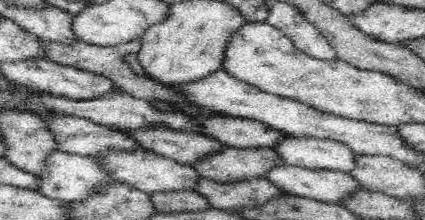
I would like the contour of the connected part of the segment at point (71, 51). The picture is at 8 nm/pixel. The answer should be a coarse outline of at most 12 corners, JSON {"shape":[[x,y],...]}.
{"shape":[[141,38],[114,47],[40,40],[43,57],[107,77],[138,99],[188,105],[123,63]]}

